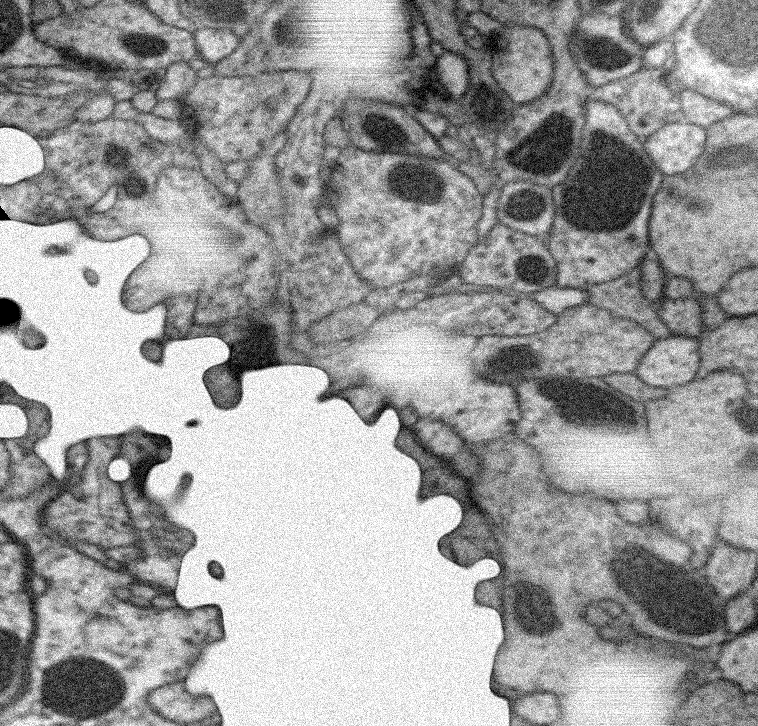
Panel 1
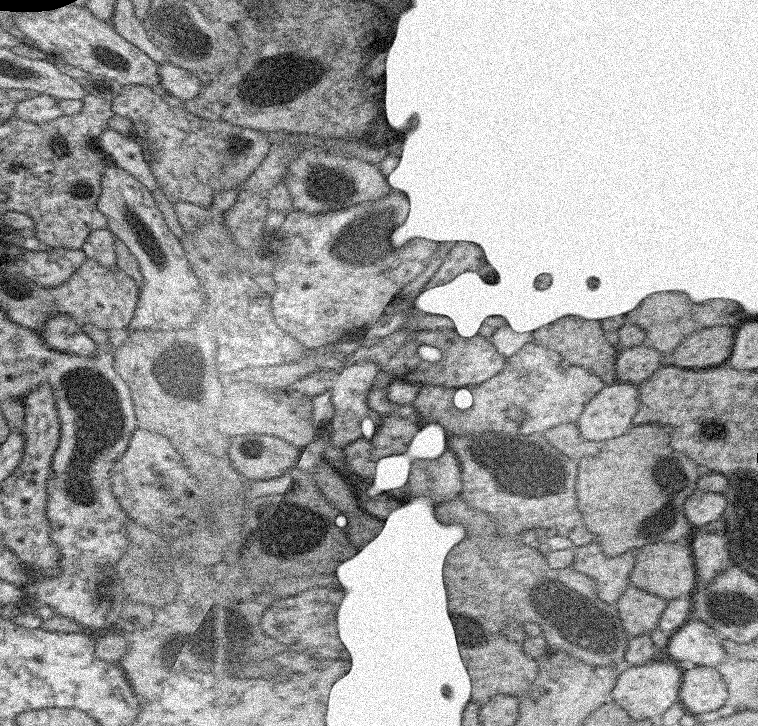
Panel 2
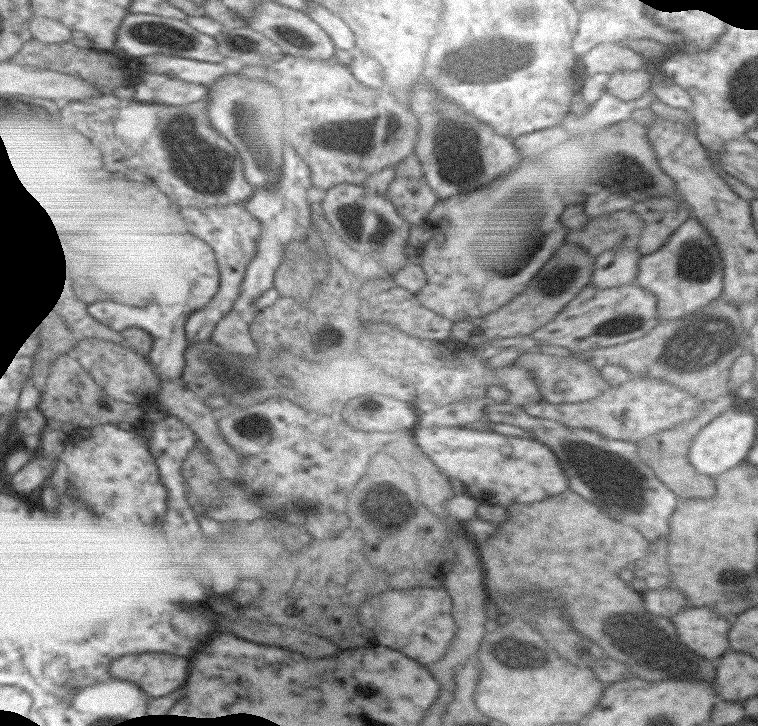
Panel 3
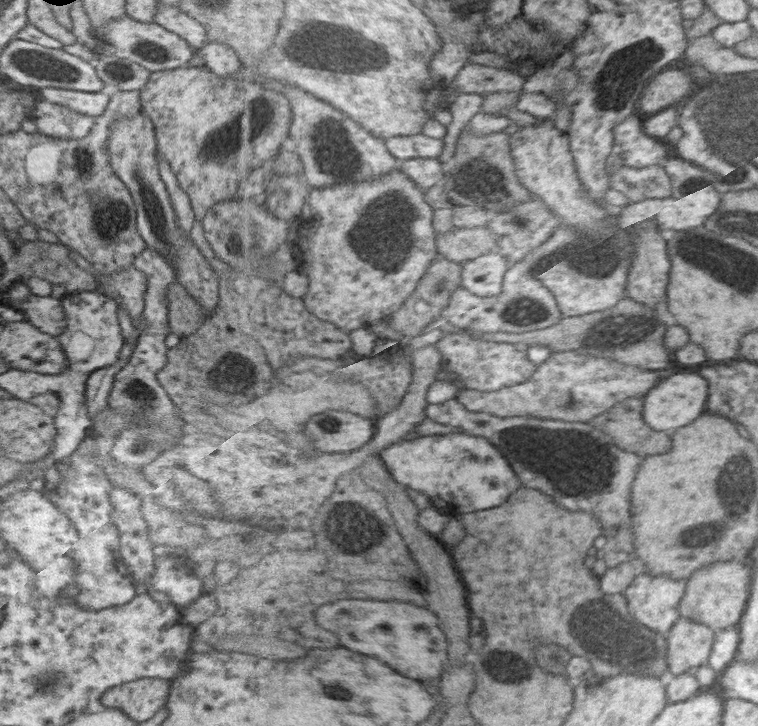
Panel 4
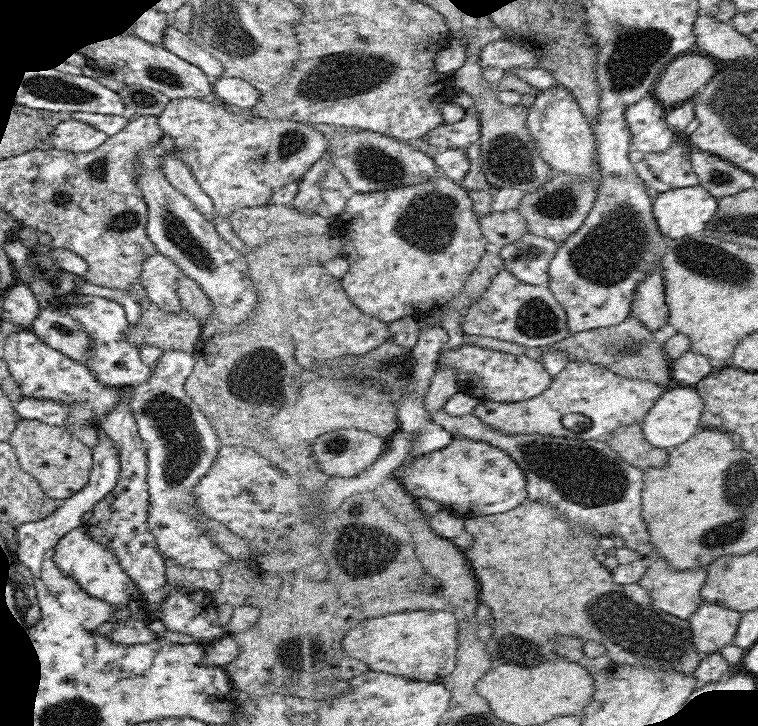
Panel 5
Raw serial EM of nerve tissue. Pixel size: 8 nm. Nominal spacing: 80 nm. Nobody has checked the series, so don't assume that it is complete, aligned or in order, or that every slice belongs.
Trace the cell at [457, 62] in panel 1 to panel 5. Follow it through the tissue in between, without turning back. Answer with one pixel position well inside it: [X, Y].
[466, 133]

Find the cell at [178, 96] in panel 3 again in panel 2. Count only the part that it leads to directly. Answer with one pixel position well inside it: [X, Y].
[42, 109]

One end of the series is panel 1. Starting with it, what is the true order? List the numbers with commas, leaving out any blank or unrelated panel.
1, 2, 5, 4, 3

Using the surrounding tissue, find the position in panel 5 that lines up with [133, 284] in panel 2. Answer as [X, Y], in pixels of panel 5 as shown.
[192, 307]

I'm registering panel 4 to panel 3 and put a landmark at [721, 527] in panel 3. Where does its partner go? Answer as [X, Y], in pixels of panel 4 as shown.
[681, 482]

